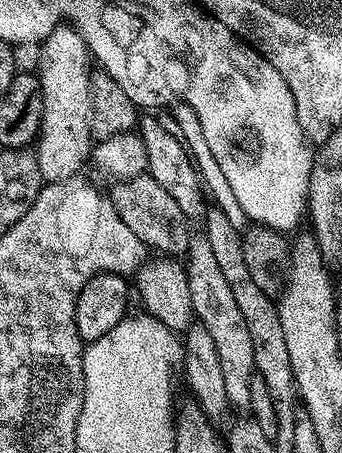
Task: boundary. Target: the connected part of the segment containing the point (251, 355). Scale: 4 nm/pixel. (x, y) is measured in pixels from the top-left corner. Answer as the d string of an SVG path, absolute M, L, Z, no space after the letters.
M203 237L190 238L189 250L183 262L187 281L191 285L193 314L200 326L205 327L215 341L230 408L248 408L251 401L252 379L257 375L255 348L251 346L251 332L247 329L247 321L243 321L243 313L235 301L235 293L231 293L231 285L227 285L227 280L219 269L219 261L215 261L211 241Z

